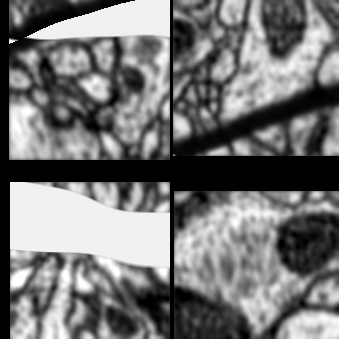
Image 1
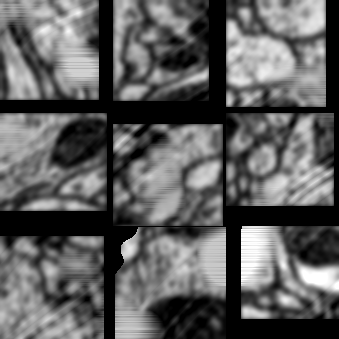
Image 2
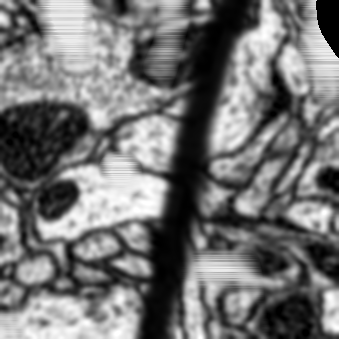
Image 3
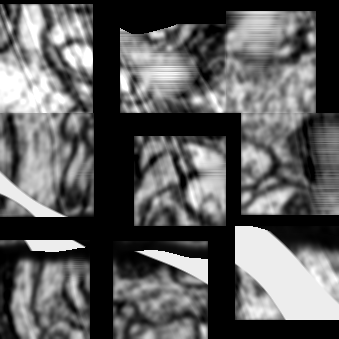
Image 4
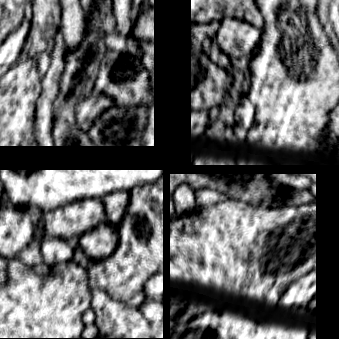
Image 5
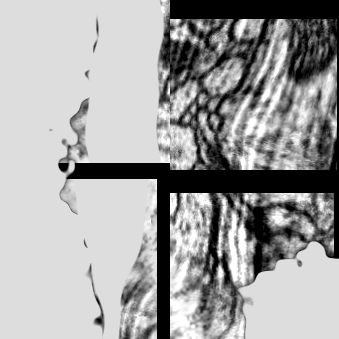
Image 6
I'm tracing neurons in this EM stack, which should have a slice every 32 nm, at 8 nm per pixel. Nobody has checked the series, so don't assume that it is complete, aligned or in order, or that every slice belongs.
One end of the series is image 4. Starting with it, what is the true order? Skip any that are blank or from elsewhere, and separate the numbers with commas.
4, 5, 3, 1, 2, 6

